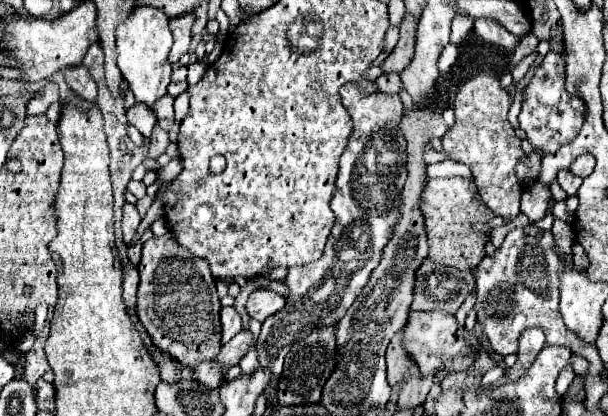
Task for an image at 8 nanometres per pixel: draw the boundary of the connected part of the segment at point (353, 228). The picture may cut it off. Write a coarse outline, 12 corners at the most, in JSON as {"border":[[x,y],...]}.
{"border":[[342,86],[354,132],[322,258],[288,268],[286,306],[256,354],[276,388],[284,356],[336,324],[400,218],[398,94]]}

